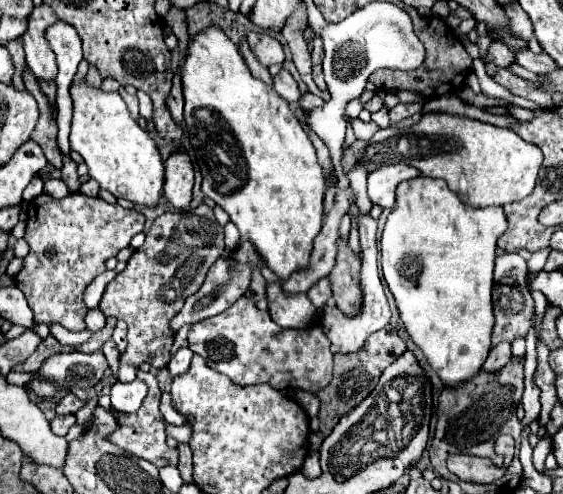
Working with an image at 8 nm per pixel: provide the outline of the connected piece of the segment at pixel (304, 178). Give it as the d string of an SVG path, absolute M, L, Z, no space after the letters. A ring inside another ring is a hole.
M209 26L189 40L189 48L181 64L181 84L185 98L185 130L203 174L203 194L229 214L231 222L239 228L241 238L255 244L265 264L281 280L287 280L293 270L307 268L313 240L323 226L325 178L321 166L317 164L315 148L289 102L279 98L273 86L251 76L237 44L225 36L219 26ZM201 108L207 108L211 114L219 116L221 122L199 128L203 122L195 118L195 112Z

